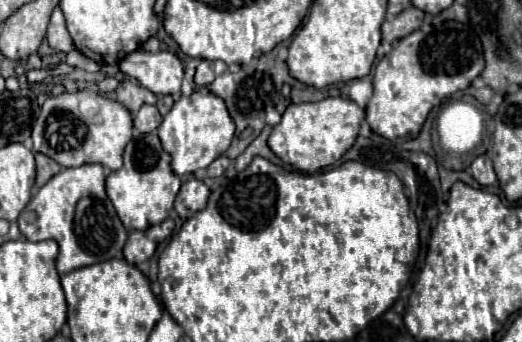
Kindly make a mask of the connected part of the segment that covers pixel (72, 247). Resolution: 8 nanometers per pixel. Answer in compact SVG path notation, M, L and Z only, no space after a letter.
M100 164L64 168L52 176L20 212L18 226L30 242L58 242L60 252L56 266L60 276L78 270L78 266L92 266L94 262L106 262L106 258L122 258L122 246L128 238L120 218L108 204L104 192L104 168Z

